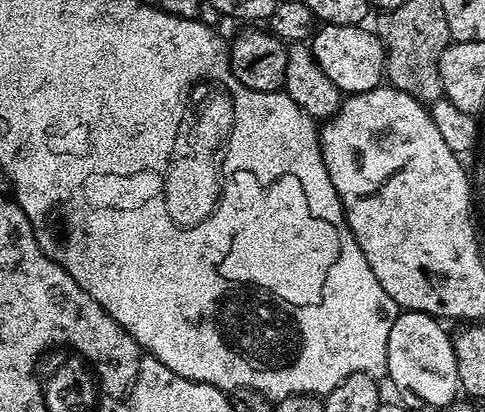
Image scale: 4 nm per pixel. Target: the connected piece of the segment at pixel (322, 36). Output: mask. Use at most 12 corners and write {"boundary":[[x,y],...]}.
{"boundary":[[326,23],[310,40],[322,73],[357,95],[386,79],[384,43]]}

